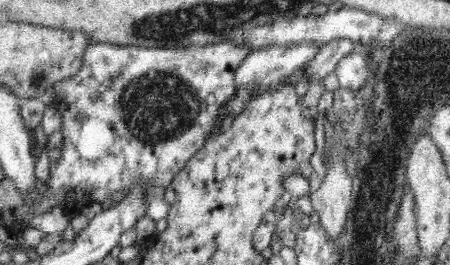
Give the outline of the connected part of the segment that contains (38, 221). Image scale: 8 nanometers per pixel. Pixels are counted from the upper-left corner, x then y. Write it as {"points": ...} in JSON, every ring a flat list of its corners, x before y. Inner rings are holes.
{"points":[[55,206,45,214,27,214,25,227,41,230,45,234,57,233,61,237,61,242,72,242,75,238,75,231,69,221,70,219,64,214,63,208]]}

